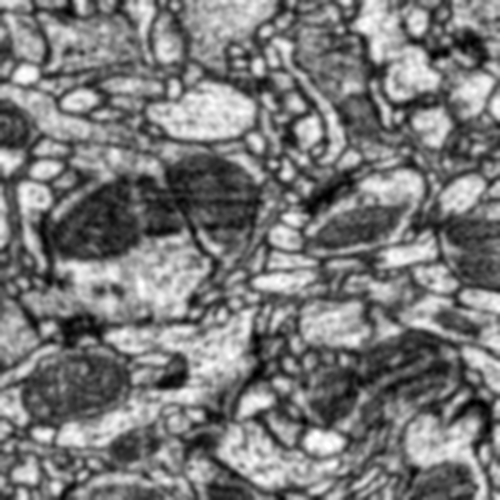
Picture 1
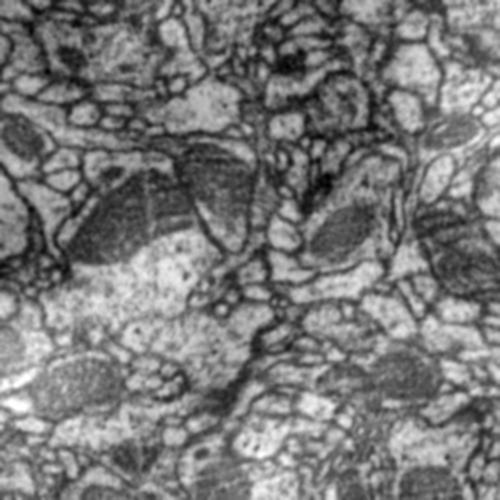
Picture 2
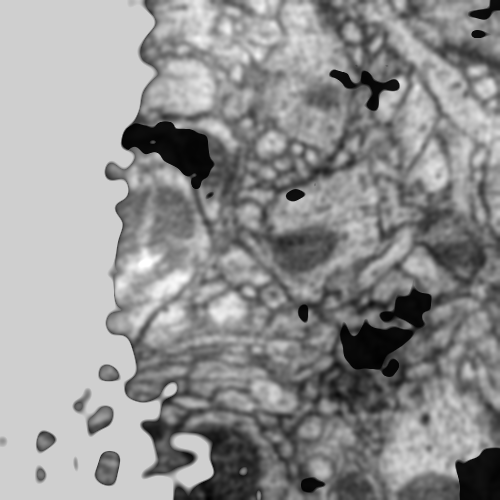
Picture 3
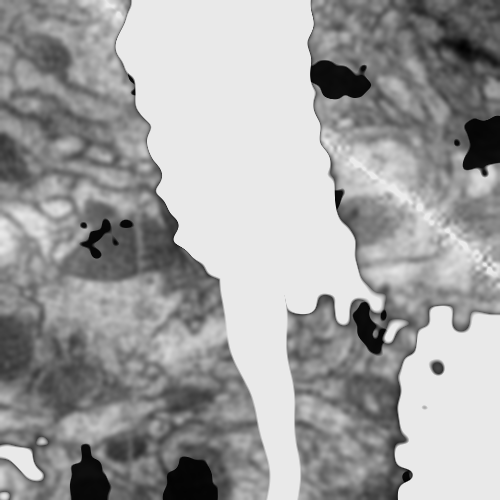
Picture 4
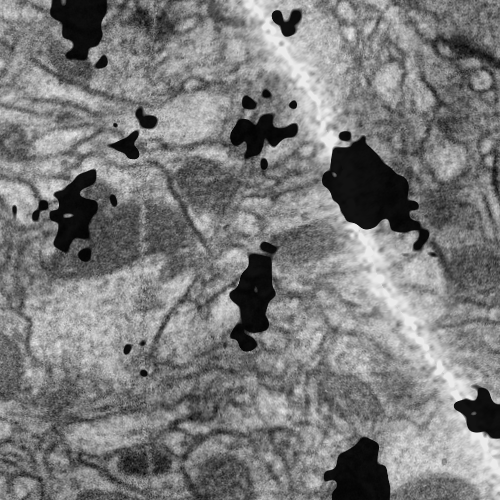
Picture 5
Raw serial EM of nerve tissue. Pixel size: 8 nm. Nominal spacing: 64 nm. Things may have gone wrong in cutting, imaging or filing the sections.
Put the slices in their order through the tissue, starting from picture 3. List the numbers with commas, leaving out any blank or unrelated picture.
3, 5, 4, 2, 1

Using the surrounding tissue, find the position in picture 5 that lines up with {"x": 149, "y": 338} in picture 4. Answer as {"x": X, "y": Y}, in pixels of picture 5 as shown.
{"x": 156, "y": 332}

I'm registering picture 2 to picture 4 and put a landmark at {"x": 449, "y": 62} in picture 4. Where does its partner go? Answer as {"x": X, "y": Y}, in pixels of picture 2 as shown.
{"x": 463, "y": 72}

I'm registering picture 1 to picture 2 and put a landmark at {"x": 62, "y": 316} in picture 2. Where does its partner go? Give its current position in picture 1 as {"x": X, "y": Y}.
{"x": 43, "y": 315}

